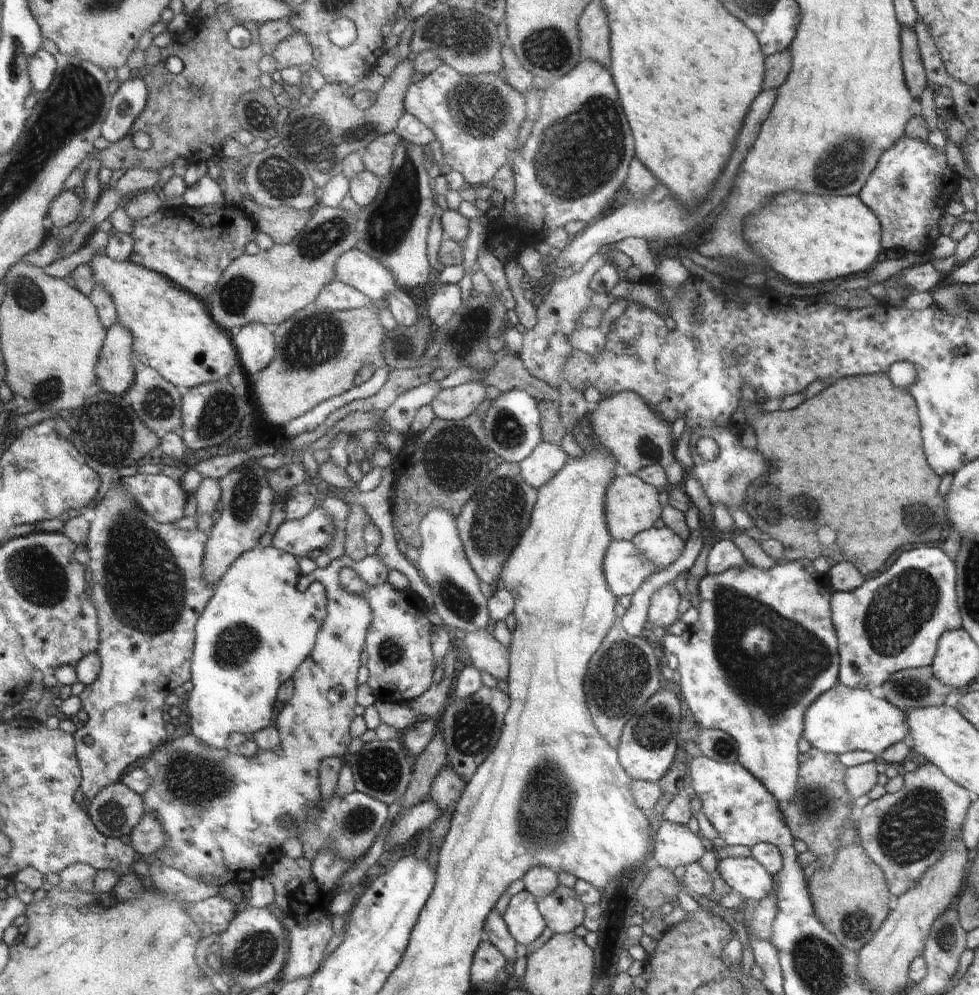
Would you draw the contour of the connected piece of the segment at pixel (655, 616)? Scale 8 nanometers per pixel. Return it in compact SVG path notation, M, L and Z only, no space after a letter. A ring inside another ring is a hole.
M674 584L663 586L652 595L648 620L664 629L678 620L678 592Z

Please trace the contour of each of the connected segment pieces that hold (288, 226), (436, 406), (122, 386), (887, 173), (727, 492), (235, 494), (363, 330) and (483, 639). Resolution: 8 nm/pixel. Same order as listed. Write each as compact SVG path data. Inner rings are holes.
M245 198L233 205L238 205L238 207L246 210L250 216L252 215L257 223L258 230L268 234L275 243L284 243L286 245L294 241L303 232L307 226L307 222L311 220L311 216L313 215L312 211L299 211L286 205L276 207L275 209L263 207L256 201Z
M468 383L442 389L429 405L436 418L461 421L474 415L484 400L486 400L486 386Z
M118 322L109 330L100 355L98 386L110 394L126 394L137 379L135 362L135 336L124 323Z
M905 136L883 152L862 188L859 197L879 217L883 227L883 249L924 252L930 255L940 236L940 218L950 198L956 198L959 174L948 166L946 157L937 154L929 143Z
M727 427L692 430L689 439L689 451L694 465L691 471L685 470L686 476L688 473L692 473L698 479L698 482L700 482L702 488L704 488L704 492L714 508L718 504L724 504L727 509L732 508L732 505L736 504L742 508L748 488L750 488L756 478L764 471L767 471L768 462L765 460L765 457L757 450L752 452L747 450L746 447L741 444L741 435L733 436L728 432ZM702 436L712 437L716 441L716 444L719 444L719 453L716 455L716 458L713 458L711 461L704 460L694 448L695 440L698 440L698 438Z
M248 458L221 480L224 507L221 517L210 534L205 560L205 579L209 585L218 586L219 582L227 576L232 565L244 553L258 546L260 537L267 531L274 502L273 492L270 480L267 478L269 470L259 466L256 463L257 459Z
M316 302L300 309L300 314L292 316L292 322L288 320L286 324L280 323L272 328L275 340L276 352L273 359L266 368L259 372L258 380L253 384L251 390L253 398L258 404L260 412L254 412L258 421L265 425L281 426L302 417L303 414L310 412L315 406L330 399L330 396L340 396L354 387L354 376L364 365L370 365L374 368L387 366L385 358L382 358L380 352L382 344L382 326L378 322L376 314L372 310L378 309L376 303L366 308L352 309L347 311L325 311L319 309Z
M486 630L460 635L459 645L469 650L472 664L480 672L488 672L498 681L509 677L509 650Z

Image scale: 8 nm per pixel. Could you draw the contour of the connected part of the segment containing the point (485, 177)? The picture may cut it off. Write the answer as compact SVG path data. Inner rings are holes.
M442 64L416 83L410 83L403 100L403 107L425 124L436 136L439 155L452 170L460 172L466 186L490 184L492 176L506 164L510 152L516 148L520 124L526 118L526 106L520 93L506 83L501 74L461 75L450 65Z

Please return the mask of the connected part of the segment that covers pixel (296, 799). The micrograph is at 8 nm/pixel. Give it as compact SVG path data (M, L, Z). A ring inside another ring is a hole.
M374 552L368 553L362 560L354 561L342 555L340 558L334 559L325 568L317 567L314 572L300 577L300 582L298 587L300 590L306 590L310 584L314 581L321 582L324 585L325 593L327 594L327 613L328 613L328 626L324 626L324 634L320 634L320 646L316 646L316 654L312 654L312 658L308 658L308 662L304 662L304 666L300 667L300 674L296 674L296 678L293 678L293 695L288 699L288 702L282 706L279 706L278 715L276 717L276 722L273 724L278 728L280 742L277 746L277 750L272 750L269 752L262 752L260 748L252 757L246 757L240 755L234 749L219 749L215 746L210 746L208 743L201 741L194 732L189 735L184 735L180 738L169 740L159 746L158 750L141 766L147 770L147 773L153 778L152 786L150 790L147 790L145 794L145 801L147 802L148 809L152 810L162 825L164 825L165 831L168 832L168 842L166 848L163 848L158 856L168 865L182 872L188 873L192 878L205 879L209 882L204 882L212 885L218 885L224 887L230 883L238 883L243 886L250 884L256 877L264 877L268 874L271 865L279 860L284 853L282 852L282 844L290 838L298 838L301 836L300 833L303 832L302 829L291 828L284 829L278 824L278 820L282 816L287 816L295 825L303 826L303 823L307 820L307 815L309 814L309 809L315 806L315 803L320 799L320 785L319 785L319 768L322 759L336 757L345 759L348 758L349 754L352 754L352 742L356 742L356 738L352 736L351 726L353 719L356 718L356 706L358 704L357 697L357 686L358 682L356 678L360 678L360 666L364 666L364 650L367 649L367 632L371 626L372 621L372 611L370 611L370 605L366 598L358 594L349 594L344 592L340 588L338 582L338 574L342 568L352 568L354 572L367 582L368 584L382 584L387 581L388 569L378 560L378 557Z

